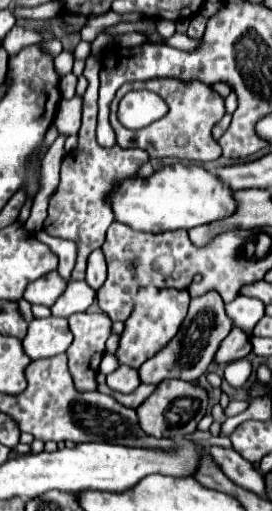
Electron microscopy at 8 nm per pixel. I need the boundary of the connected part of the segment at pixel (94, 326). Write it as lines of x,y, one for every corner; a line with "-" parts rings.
97,300
88,308
86,313
75,313
68,321
70,321
70,331
74,335
74,341
66,353
68,353
68,367
70,367
70,375
74,379
74,385
78,387
78,391
96,391
98,389
96,373
98,373
98,365
100,365
104,351
106,351
104,349
106,339
112,333
112,321
99,308

